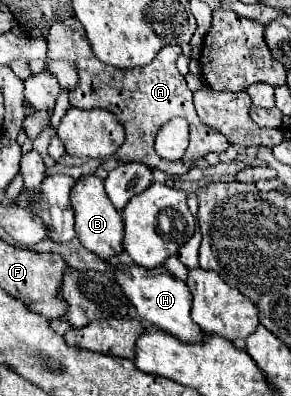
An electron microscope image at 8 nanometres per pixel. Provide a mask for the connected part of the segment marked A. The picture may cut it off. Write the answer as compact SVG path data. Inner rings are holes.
M76 17L58 21L48 31L48 59L70 59L76 61L78 65L80 83L70 93L70 105L78 109L98 107L114 113L126 131L126 141L116 151L118 161L140 161L146 163L150 169L160 169L168 175L184 175L206 153L210 151L222 153L230 145L222 133L204 125L196 115L196 109L192 107L192 91L188 89L184 77L176 69L176 59L180 53L182 49L178 45L166 45L166 49L160 49L156 59L142 69L114 69L112 65L106 65L98 61L98 57L94 57L94 51L90 49L90 41L86 41L82 23ZM172 117L184 117L188 121L190 147L186 149L186 155L182 159L170 163L156 155L154 137L160 125L170 121Z

